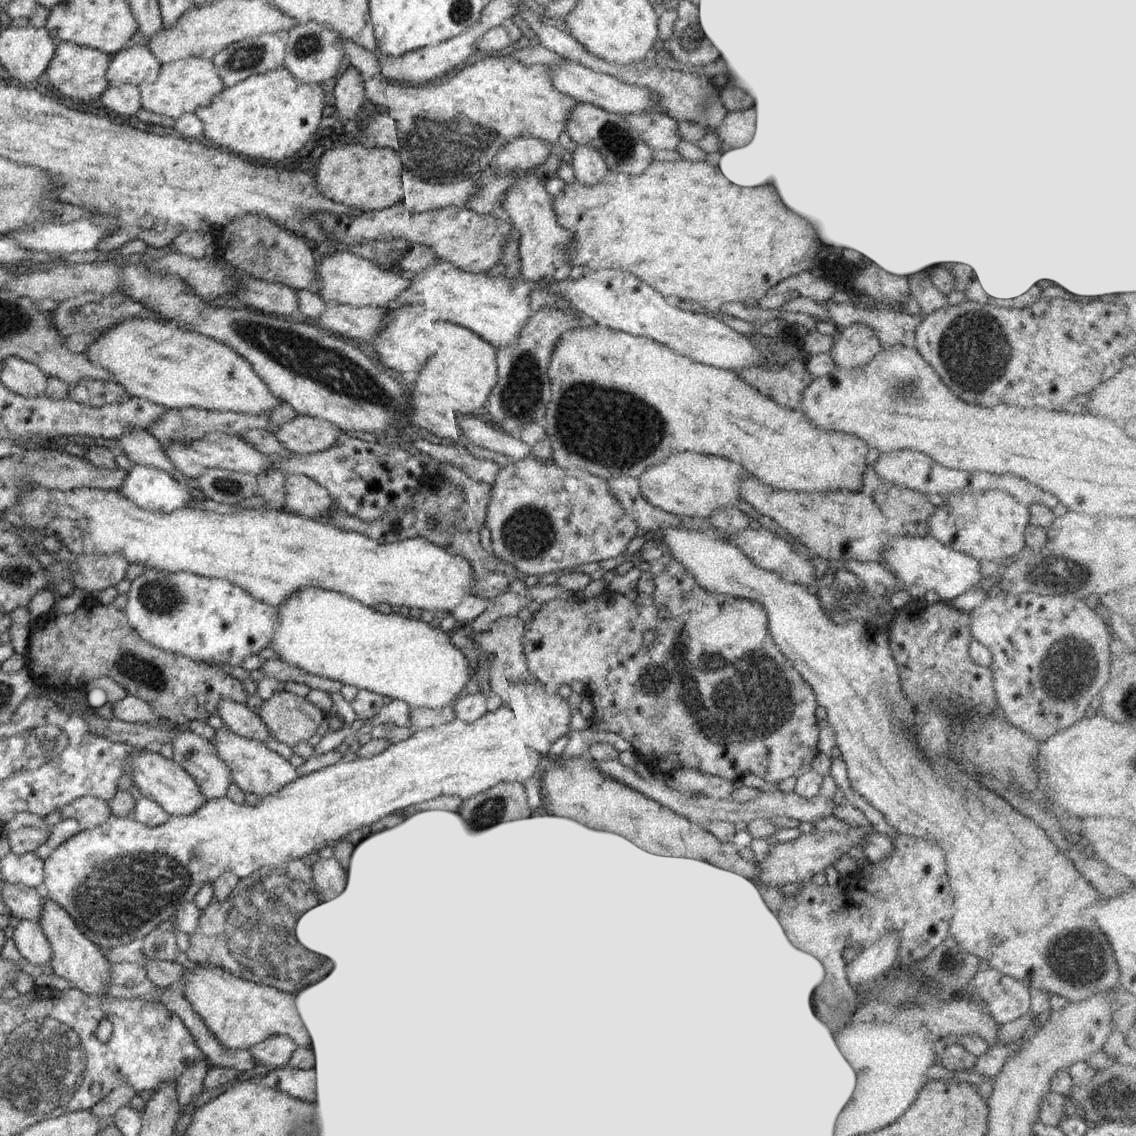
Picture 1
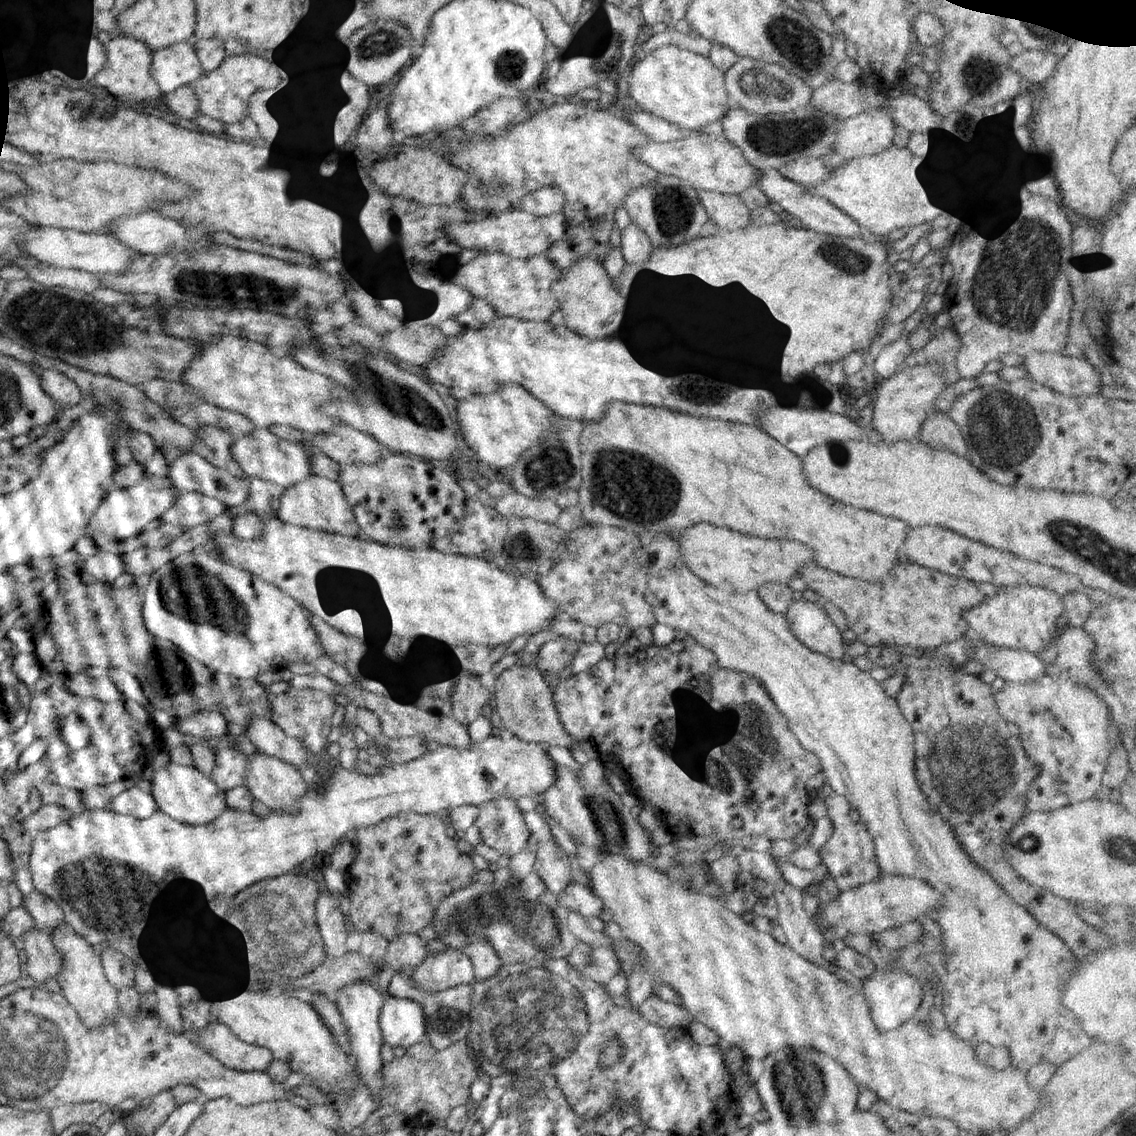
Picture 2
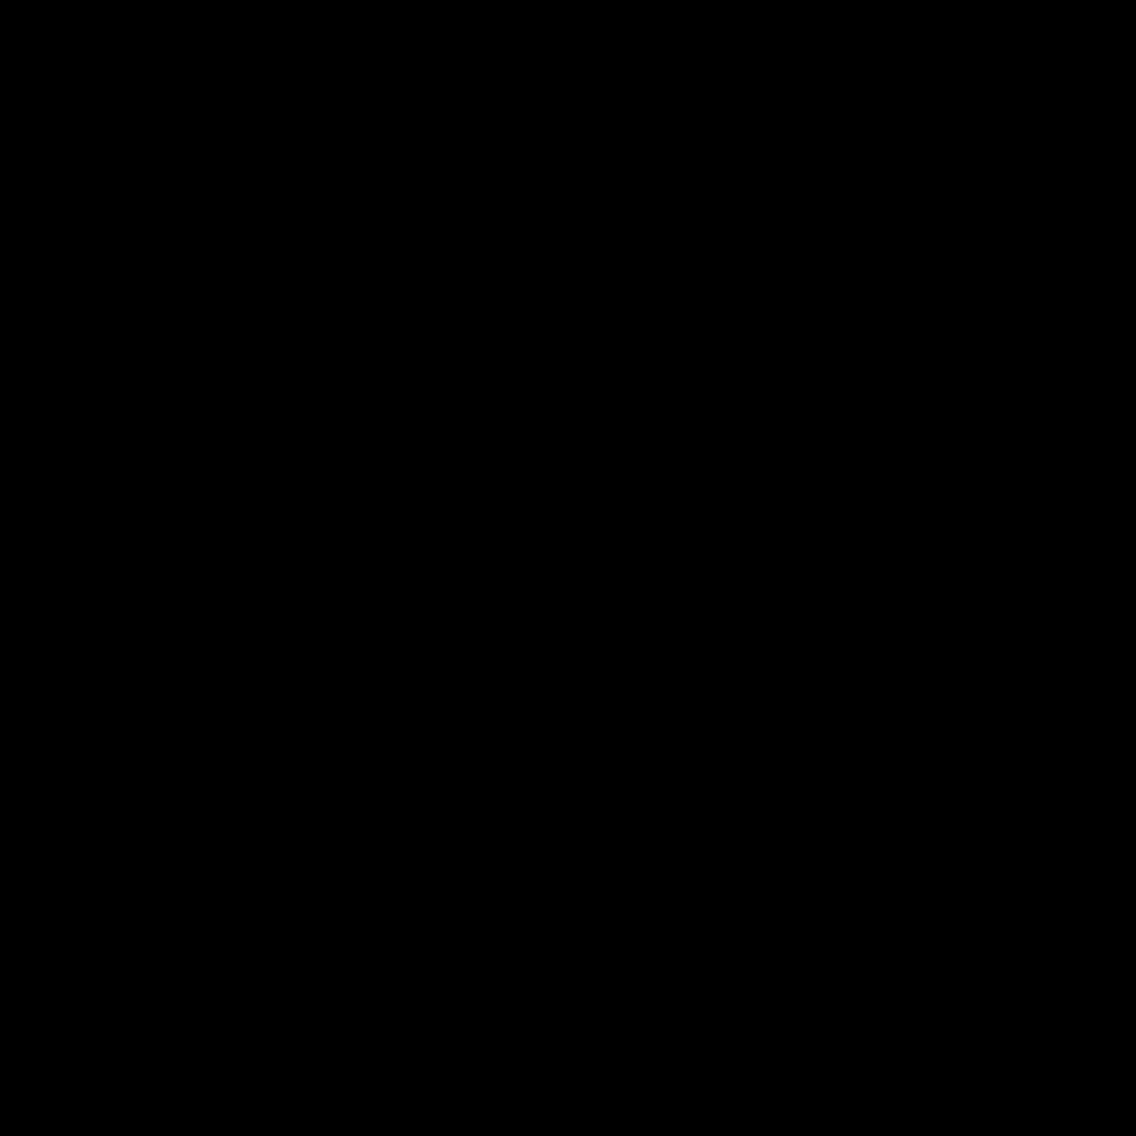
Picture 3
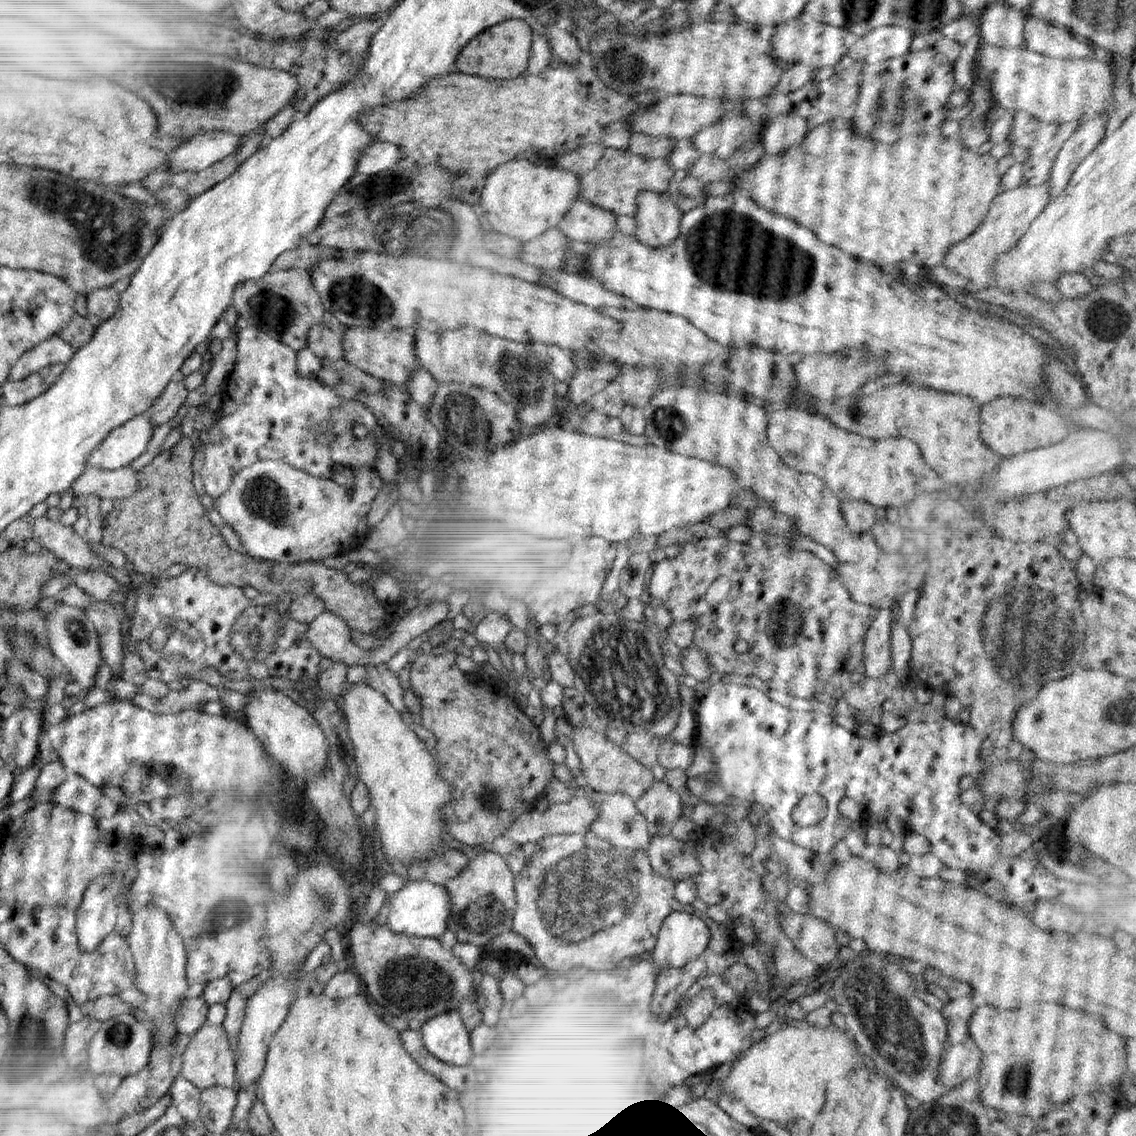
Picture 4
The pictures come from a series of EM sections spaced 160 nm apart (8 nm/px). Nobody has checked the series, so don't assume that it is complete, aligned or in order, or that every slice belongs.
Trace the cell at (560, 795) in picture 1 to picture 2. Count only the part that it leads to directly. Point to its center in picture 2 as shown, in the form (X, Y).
(761, 997)

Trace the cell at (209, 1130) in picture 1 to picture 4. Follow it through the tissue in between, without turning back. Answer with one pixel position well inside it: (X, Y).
(341, 1089)

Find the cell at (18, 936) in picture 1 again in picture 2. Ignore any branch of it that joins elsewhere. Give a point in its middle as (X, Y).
(43, 961)

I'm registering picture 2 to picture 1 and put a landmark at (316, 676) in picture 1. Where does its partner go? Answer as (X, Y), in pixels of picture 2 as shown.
(321, 683)

